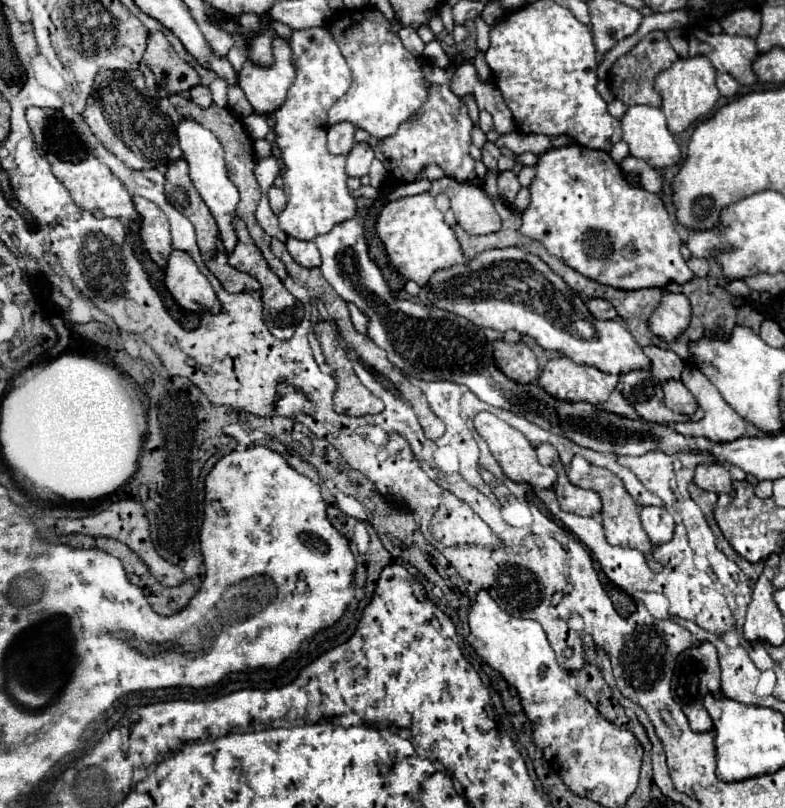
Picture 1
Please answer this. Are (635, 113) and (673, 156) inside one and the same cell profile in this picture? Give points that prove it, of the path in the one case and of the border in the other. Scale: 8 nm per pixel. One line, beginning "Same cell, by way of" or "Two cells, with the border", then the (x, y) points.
Same cell, by way of (657, 137)

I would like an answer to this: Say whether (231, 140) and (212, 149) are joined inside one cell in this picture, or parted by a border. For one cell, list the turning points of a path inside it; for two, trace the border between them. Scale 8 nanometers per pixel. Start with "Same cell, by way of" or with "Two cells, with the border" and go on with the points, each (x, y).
Two cells, with the border (187, 119), (198, 121), (198, 124), (202, 124), (204, 128), (209, 128), (210, 132), (213, 132), (218, 137), (225, 152), (228, 176), (234, 183)

